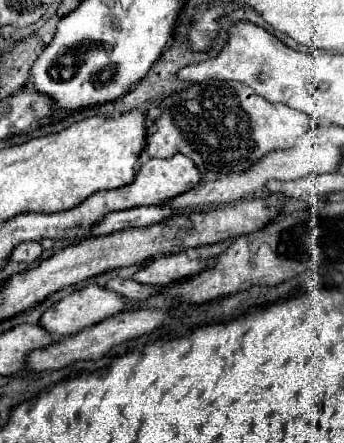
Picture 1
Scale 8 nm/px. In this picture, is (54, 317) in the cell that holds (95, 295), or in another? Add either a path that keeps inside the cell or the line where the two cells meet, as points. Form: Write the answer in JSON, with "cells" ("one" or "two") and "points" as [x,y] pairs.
{"cells":"one","points":[[73,306]]}

